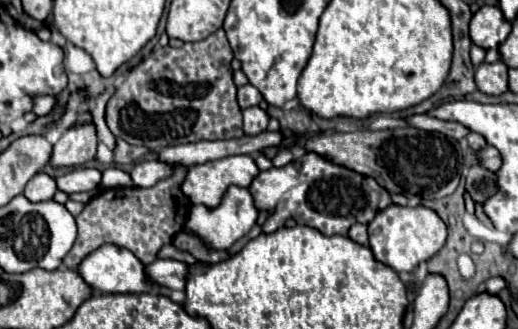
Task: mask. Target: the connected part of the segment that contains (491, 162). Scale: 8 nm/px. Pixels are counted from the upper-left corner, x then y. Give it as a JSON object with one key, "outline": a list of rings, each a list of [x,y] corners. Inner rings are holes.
{"outline":[[[483,147],[477,151],[477,159],[481,163],[481,167],[489,169],[489,171],[497,171],[497,167],[501,167],[501,155],[497,155],[495,147]]]}

